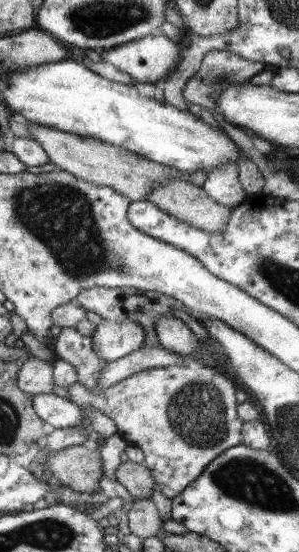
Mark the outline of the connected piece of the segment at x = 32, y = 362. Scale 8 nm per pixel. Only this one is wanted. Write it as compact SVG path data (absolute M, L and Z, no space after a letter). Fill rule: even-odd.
M31 356L17 372L17 385L29 395L45 395L53 391L53 366Z

